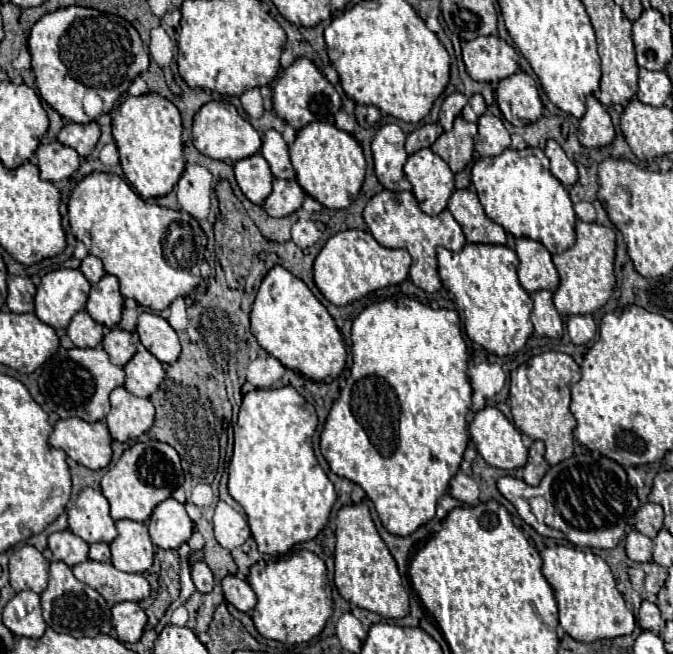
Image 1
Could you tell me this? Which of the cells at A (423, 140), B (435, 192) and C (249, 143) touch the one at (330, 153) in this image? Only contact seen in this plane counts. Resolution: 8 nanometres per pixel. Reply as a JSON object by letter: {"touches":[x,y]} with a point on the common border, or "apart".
{"A":"apart","B":"apart","C":"apart"}

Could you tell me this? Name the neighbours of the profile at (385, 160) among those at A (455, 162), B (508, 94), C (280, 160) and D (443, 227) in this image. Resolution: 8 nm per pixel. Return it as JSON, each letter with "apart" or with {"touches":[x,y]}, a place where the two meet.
{"A":"apart","B":"apart","C":"apart","D":{"touches":[395,191]}}

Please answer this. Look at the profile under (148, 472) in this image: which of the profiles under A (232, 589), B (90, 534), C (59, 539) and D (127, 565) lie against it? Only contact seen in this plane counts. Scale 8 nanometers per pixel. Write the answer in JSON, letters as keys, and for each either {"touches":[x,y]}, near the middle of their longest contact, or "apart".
{"A":"apart","B":{"touches":[108,503]},"C":"apart","D":{"touches":[131,519]}}

